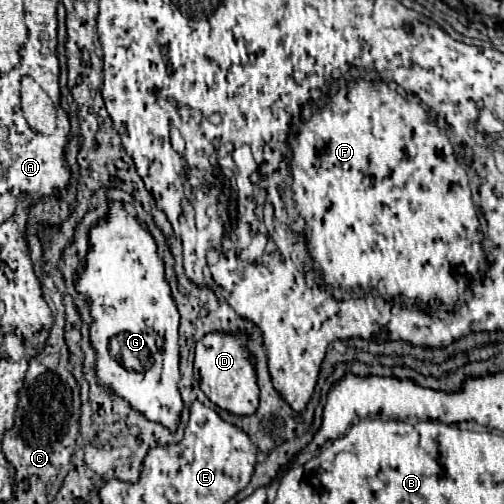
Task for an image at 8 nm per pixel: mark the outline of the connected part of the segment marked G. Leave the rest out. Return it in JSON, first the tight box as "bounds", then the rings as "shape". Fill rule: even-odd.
{"bounds":[77,201,183,431],"shape":[[[118,201],[111,202],[107,223],[95,225],[89,239],[91,247],[87,253],[87,267],[79,271],[77,291],[89,295],[91,301],[91,341],[97,351],[97,379],[101,385],[111,387],[115,395],[127,399],[131,407],[141,411],[149,421],[165,423],[167,429],[175,431],[183,409],[179,393],[179,311],[171,297],[169,283],[165,281],[165,269],[157,253],[157,245],[143,225],[137,219],[131,219],[123,203]]]}

